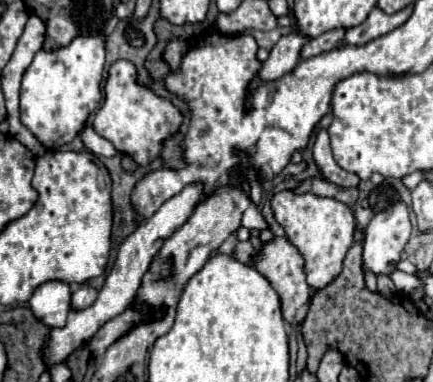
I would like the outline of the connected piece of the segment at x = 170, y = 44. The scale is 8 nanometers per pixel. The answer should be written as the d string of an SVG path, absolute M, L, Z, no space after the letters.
M171 39L171 41L167 41L165 51L163 51L163 61L167 61L173 71L179 69L179 63L181 63L183 53L187 51L187 45L189 43L185 43L183 39Z

